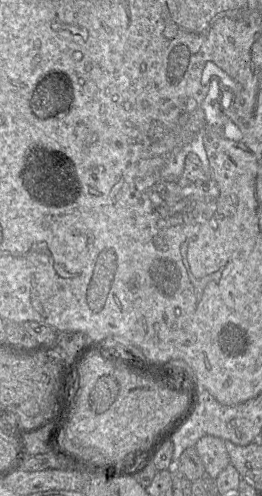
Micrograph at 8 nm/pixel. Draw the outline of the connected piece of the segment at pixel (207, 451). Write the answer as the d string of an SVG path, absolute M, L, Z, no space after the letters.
M212 435L201 437L195 444L196 451L208 477L215 479L230 464L224 440Z

